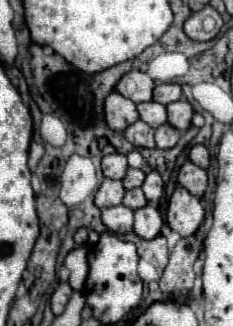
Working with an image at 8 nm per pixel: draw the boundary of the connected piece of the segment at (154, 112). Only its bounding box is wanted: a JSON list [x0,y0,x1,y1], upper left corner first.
[138,102,168,128]

